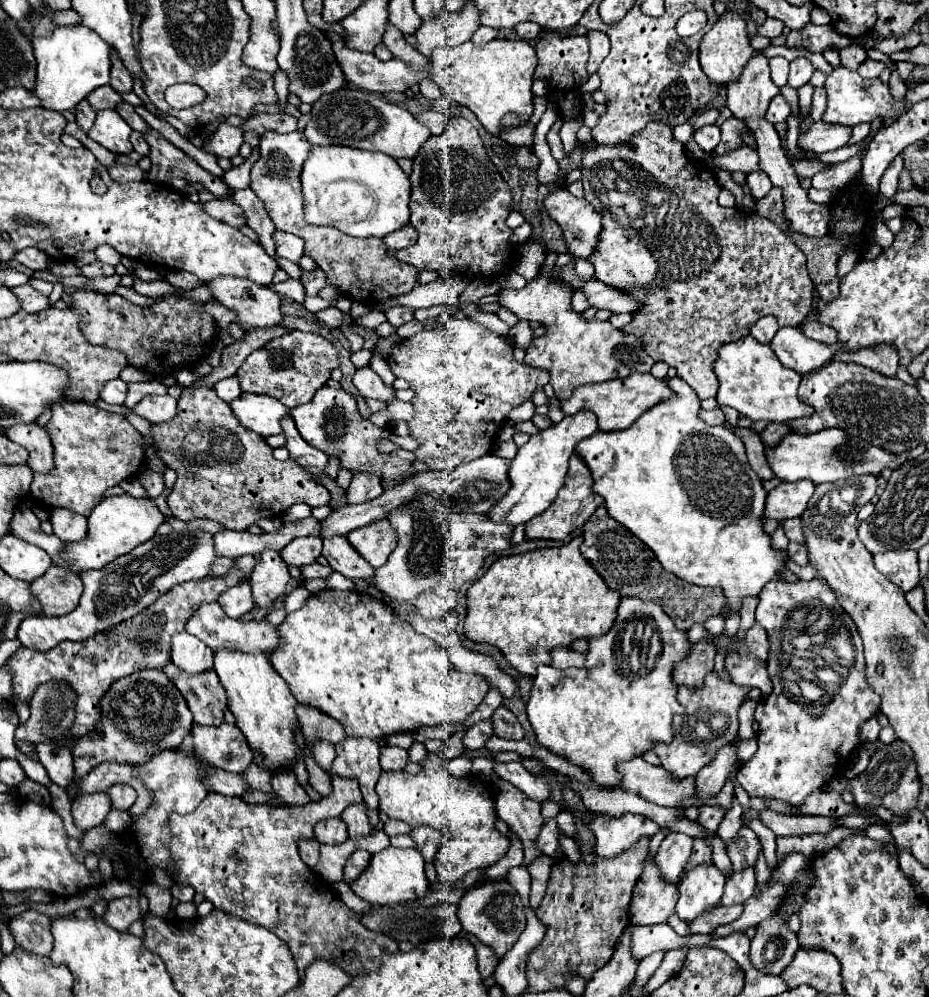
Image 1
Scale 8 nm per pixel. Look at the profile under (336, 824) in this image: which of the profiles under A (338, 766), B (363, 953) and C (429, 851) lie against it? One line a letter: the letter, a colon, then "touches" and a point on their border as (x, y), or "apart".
A: apart
B: touches (322, 820)
C: apart

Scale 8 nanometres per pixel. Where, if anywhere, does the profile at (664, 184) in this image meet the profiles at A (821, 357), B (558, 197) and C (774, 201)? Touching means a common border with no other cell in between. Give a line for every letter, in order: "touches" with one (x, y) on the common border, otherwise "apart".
A: touches (789, 326)
B: touches (600, 228)
C: touches (770, 219)

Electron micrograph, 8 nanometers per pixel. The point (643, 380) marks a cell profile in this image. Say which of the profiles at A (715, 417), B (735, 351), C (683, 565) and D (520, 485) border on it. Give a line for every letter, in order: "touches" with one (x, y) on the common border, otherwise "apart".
A: apart
B: apart
C: touches (643, 413)
D: touches (587, 410)

